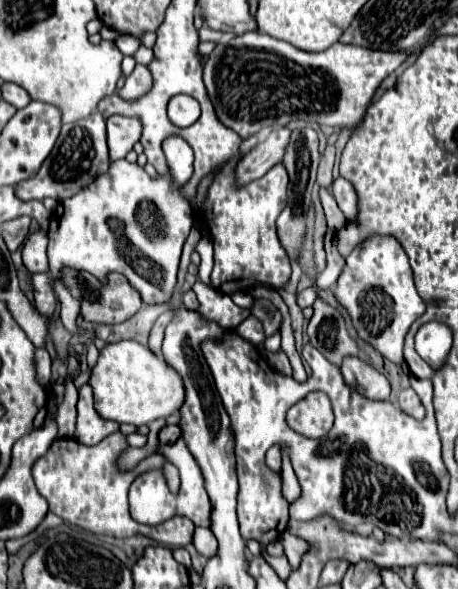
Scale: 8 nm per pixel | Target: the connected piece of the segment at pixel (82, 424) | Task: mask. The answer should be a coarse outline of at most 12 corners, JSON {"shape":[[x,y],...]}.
{"shape":[[89,383],[79,389],[75,439],[101,443],[119,429],[117,421],[95,411]]}

